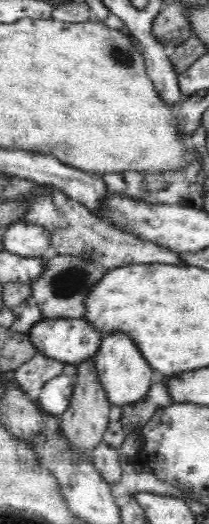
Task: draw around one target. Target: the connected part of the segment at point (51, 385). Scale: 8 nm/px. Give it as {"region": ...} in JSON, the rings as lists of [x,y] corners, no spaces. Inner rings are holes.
{"region":[[[61,373],[45,383],[38,401],[42,408],[52,414],[62,414],[72,401],[74,385],[71,379]]]}

